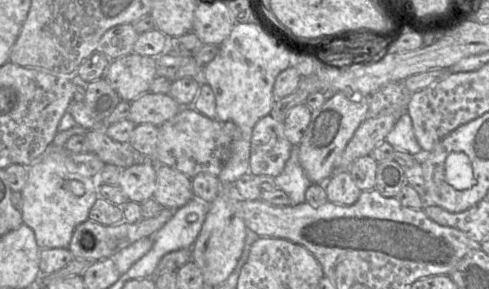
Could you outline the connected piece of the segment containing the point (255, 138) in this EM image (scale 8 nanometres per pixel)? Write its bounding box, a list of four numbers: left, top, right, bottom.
[250,114,292,177]

